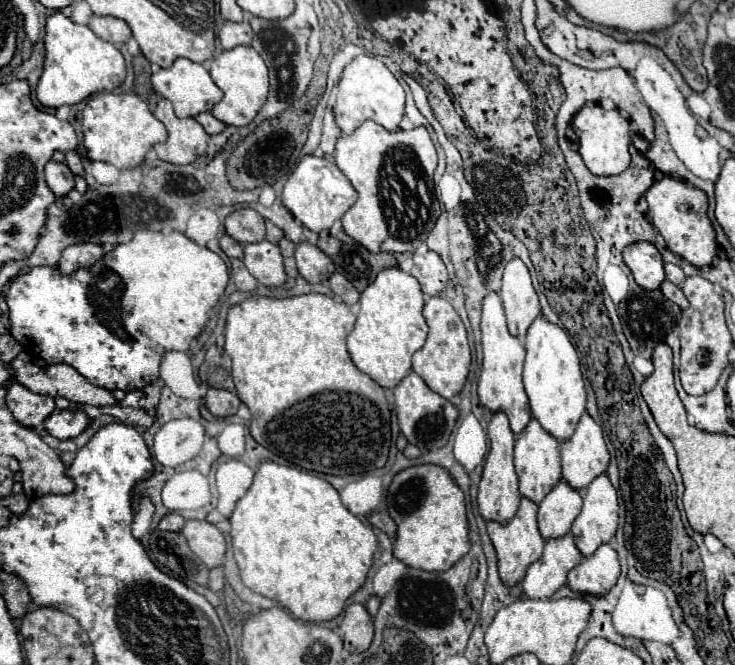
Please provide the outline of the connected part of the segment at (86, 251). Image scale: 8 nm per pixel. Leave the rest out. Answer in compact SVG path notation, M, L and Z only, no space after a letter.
M74 244L62 252L58 270L62 274L72 274L80 268L90 268L102 256L104 256L104 250L100 244Z

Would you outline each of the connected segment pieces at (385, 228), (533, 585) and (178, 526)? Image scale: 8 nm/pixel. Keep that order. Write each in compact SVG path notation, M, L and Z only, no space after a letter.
M366 120L352 134L338 138L334 160L358 192L358 200L342 216L348 236L370 252L414 252L422 244L422 234L428 238L440 216L440 204L432 182L436 148L424 126L388 132Z
M572 534L546 540L544 554L528 566L522 578L524 594L528 598L550 598L566 584L566 574L580 564L582 558Z
M170 512L170 514L166 514L162 520L160 520L160 530L170 530L170 532L180 532L182 530L182 526L186 524L186 520L180 516L180 514L174 514L174 512Z

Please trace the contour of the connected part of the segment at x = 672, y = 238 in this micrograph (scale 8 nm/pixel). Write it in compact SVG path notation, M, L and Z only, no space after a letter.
M664 176L646 192L646 200L648 200L648 216L654 228L662 234L662 238L666 240L666 246L674 254L682 256L684 260L688 260L698 268L708 266L714 260L718 252L718 242L716 242L714 226L706 214L708 212L706 192L690 186L684 180Z

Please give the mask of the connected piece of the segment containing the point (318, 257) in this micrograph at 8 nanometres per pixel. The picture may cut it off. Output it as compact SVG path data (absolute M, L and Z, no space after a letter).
M300 242L300 244L296 244L294 258L296 258L298 272L300 272L310 284L322 282L322 280L326 278L326 272L328 272L328 276L334 272L334 262L332 262L332 258L326 256L318 246L312 246L310 242Z

